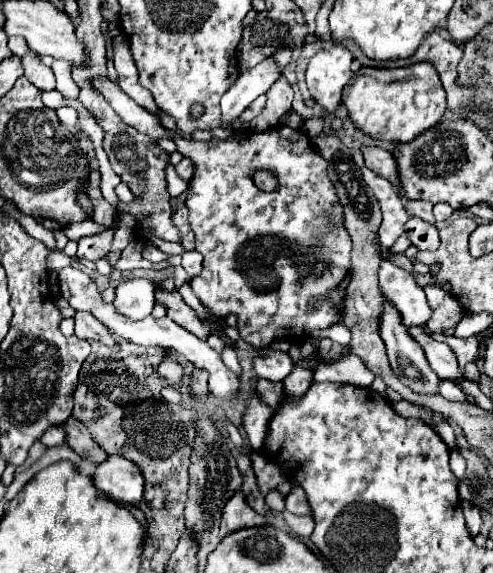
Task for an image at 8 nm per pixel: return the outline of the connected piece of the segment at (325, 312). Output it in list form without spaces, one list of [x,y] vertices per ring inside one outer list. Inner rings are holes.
[[[108,77],[100,81],[94,79],[96,89],[100,89],[110,105],[124,117],[124,121],[138,131],[146,133],[152,139],[168,137],[176,143],[178,151],[194,161],[194,175],[190,179],[190,189],[186,195],[188,205],[188,219],[190,227],[196,235],[196,251],[204,255],[202,273],[190,281],[194,295],[218,317],[236,315],[238,317],[238,331],[240,337],[256,347],[268,347],[274,339],[296,339],[300,335],[312,333],[314,329],[332,327],[342,319],[336,315],[336,309],[328,303],[320,303],[314,313],[308,313],[308,301],[312,297],[326,297],[334,291],[334,287],[346,277],[350,269],[350,235],[344,227],[344,211],[338,203],[334,185],[326,175],[328,163],[310,147],[310,139],[306,133],[280,125],[268,131],[254,131],[250,133],[232,133],[226,141],[212,139],[212,141],[194,141],[186,139],[172,129],[166,129],[156,115],[134,103],[118,85],[114,85]],[[256,171],[272,171],[278,177],[278,189],[272,193],[260,191],[254,185]]]

